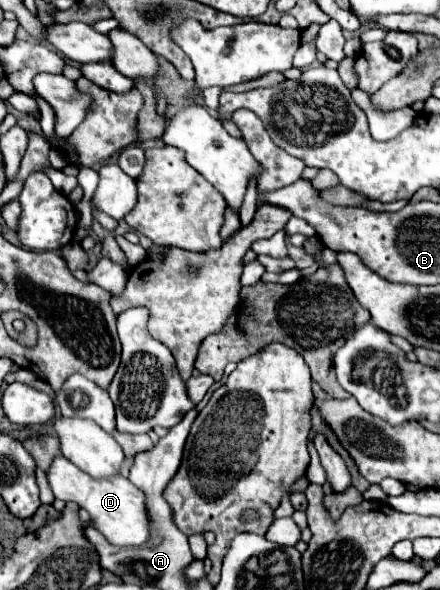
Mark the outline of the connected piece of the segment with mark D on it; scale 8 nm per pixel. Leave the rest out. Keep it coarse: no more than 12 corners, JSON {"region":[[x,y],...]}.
{"region":[[56,458],[56,498],[88,510],[112,546],[152,538],[146,496],[124,476],[94,480]]}

